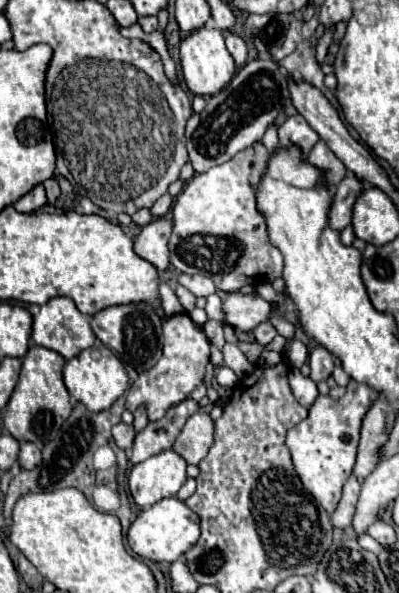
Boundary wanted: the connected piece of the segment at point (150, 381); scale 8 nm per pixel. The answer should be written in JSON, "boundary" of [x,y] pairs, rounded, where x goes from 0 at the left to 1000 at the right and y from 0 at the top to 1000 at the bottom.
{"boundary":[[[471,530],[421,533],[411,540],[411,597],[386,621],[356,627],[326,651],[326,661],[316,668],[316,688],[336,695],[346,685],[361,685],[376,712],[401,708],[436,681],[466,675],[476,661],[506,648],[511,617],[521,607],[526,607],[526,573],[501,553],[491,553],[476,533]]]}

